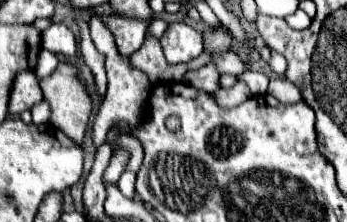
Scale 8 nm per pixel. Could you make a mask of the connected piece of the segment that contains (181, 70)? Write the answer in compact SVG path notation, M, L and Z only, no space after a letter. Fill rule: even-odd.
M146 37L144 45L134 53L130 55L130 61L134 63L134 67L142 69L148 79L152 83L166 83L166 81L180 81L182 75L188 71L188 69L194 69L194 67L202 67L210 61L210 55L202 53L198 59L192 59L188 65L178 65L178 67L170 67L162 55L162 49L160 49L160 43L156 37Z

